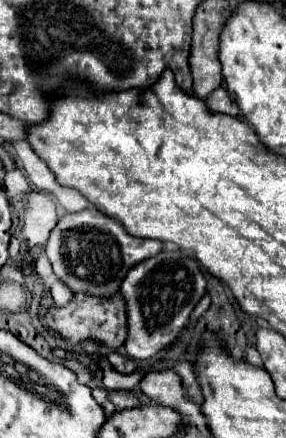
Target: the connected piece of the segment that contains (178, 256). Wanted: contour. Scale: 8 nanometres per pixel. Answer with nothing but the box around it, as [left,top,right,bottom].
[120,251,206,359]

